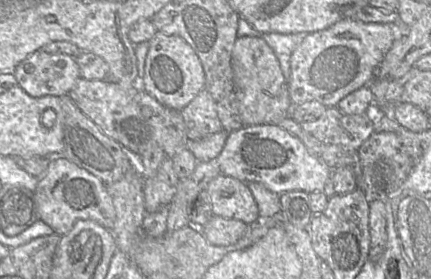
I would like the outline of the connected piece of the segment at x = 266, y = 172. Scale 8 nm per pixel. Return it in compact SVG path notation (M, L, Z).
M277 125L243 126L229 132L216 162L221 175L244 183L260 183L277 195L292 191L324 192L332 175L332 170L313 157L296 137Z

